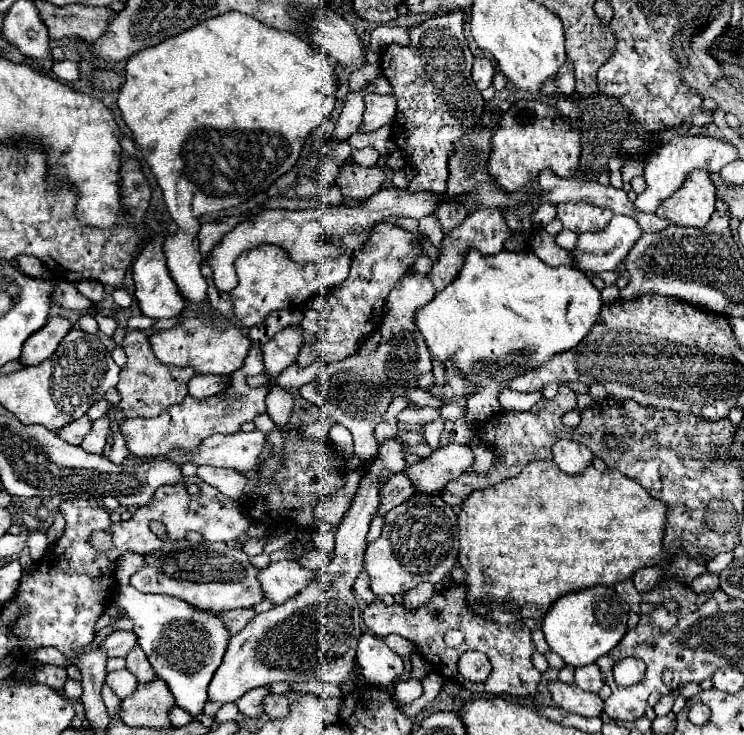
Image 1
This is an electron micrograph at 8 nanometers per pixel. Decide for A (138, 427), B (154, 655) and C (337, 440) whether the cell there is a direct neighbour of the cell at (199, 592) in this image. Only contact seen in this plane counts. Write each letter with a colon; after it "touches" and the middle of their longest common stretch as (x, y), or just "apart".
A: apart
B: touches (173, 597)
C: apart

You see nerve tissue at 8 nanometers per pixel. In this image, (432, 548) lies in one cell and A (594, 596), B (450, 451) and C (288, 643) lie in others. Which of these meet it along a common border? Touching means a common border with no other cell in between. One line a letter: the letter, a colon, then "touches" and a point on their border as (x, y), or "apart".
A: apart
B: touches (426, 493)
C: touches (363, 555)

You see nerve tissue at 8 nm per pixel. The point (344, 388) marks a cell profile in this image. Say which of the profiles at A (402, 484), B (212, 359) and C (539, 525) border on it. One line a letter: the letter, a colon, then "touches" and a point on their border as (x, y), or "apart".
A: apart
B: apart
C: apart

